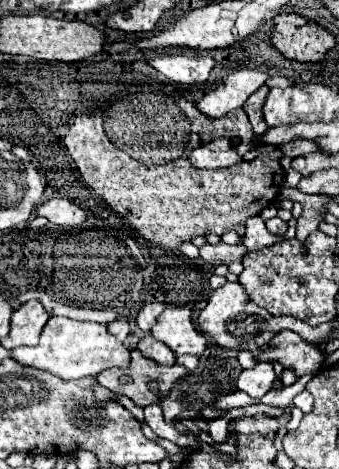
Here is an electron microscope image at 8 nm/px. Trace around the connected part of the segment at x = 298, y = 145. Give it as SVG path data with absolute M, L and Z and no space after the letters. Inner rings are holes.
M296 139L289 142L288 146L282 146L282 152L284 152L284 154L288 154L290 158L296 158L296 156L304 156L304 154L321 152L321 150L316 146L315 142L312 142L312 140Z

